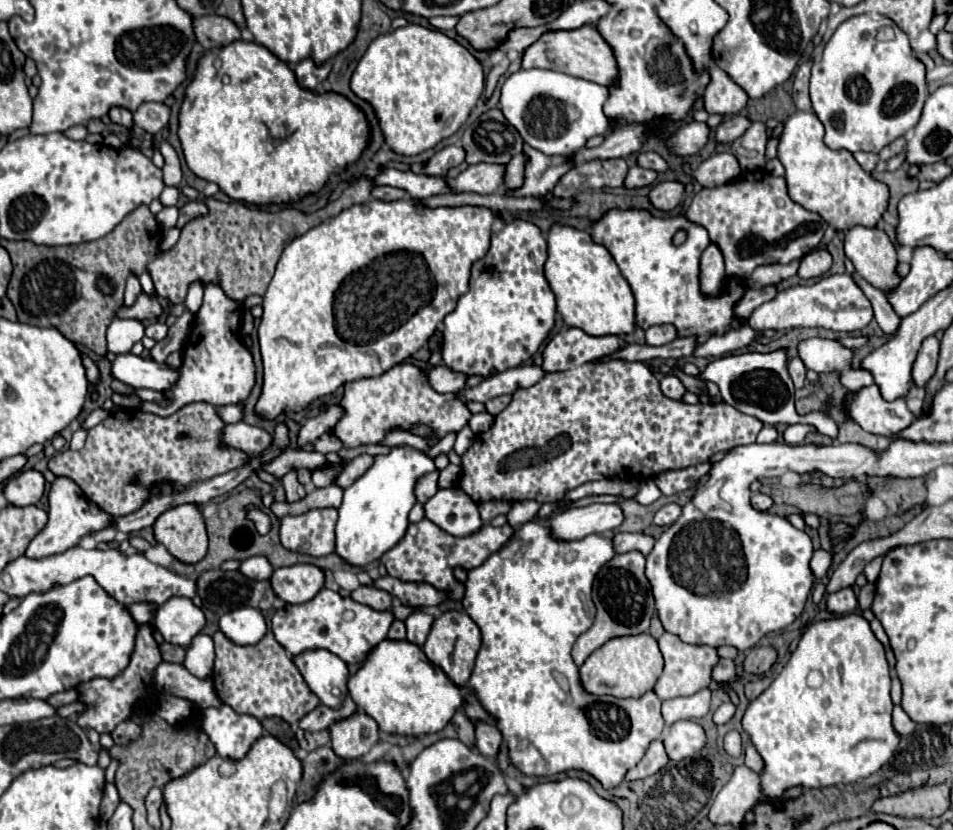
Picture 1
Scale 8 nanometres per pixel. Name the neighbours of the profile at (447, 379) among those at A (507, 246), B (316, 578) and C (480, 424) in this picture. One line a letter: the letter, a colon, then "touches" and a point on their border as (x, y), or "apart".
A: touches (455, 370)
B: apart
C: apart

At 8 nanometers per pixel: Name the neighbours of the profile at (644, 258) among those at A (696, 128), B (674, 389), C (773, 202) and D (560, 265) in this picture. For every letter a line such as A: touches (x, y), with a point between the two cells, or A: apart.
A: apart
B: apart
C: touches (699, 224)
D: touches (620, 272)

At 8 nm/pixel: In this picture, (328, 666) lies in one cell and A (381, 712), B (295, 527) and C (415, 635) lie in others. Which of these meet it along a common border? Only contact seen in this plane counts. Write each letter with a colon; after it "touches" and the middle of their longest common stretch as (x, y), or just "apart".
A: touches (346, 684)
B: apart
C: apart

